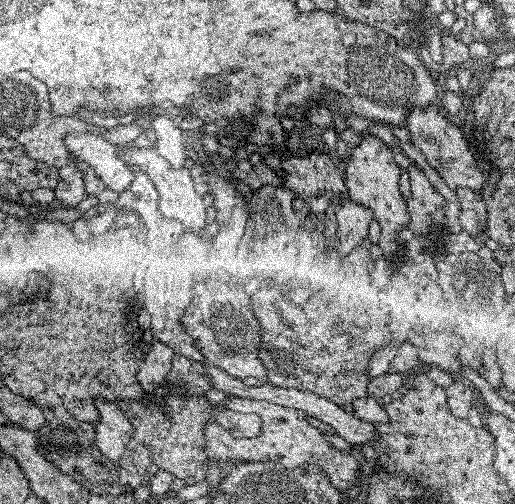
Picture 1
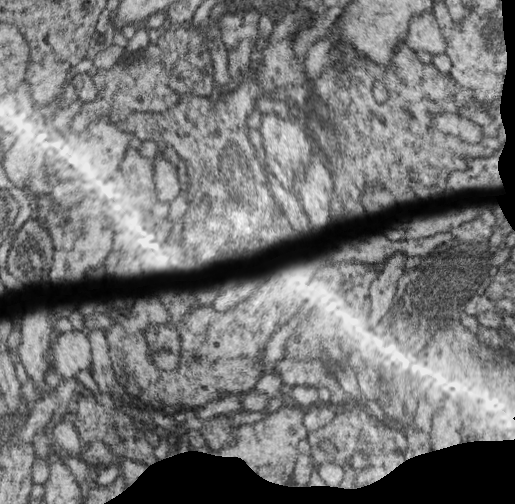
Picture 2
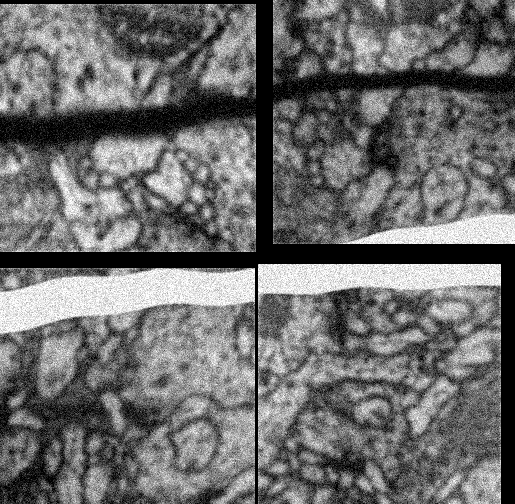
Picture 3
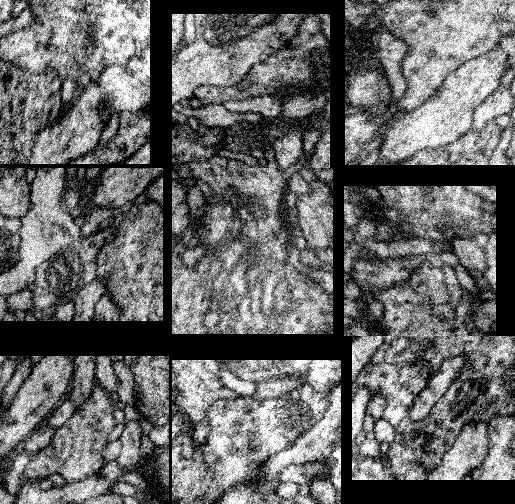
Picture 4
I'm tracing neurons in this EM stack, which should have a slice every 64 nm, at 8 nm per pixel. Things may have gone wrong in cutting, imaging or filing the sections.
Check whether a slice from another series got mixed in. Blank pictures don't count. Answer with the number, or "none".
none

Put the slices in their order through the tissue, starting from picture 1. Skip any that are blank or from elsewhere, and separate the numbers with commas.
1, 4, 2, 3

